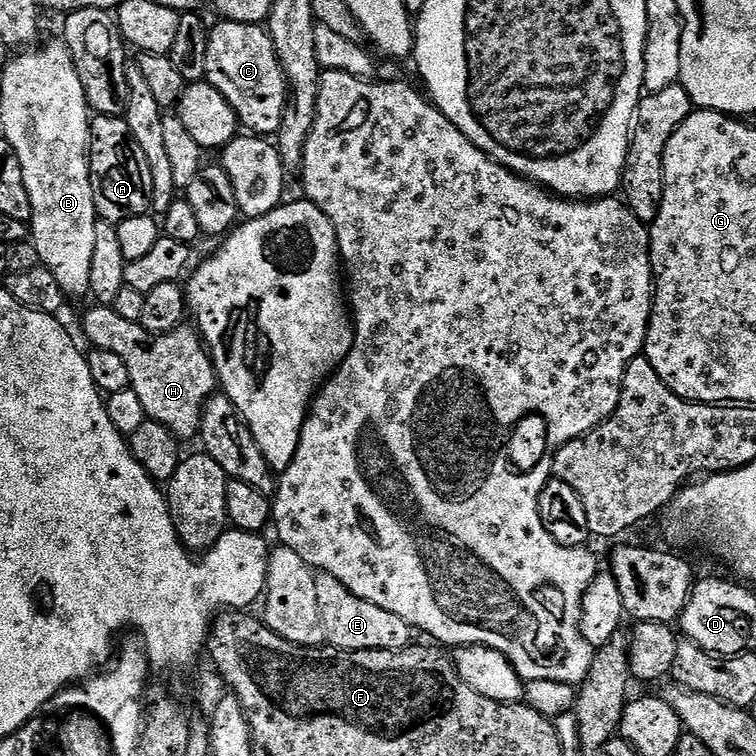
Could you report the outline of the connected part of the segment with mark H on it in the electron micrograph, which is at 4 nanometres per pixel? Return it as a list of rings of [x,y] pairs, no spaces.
[[[92,306],[84,316],[84,336],[92,348],[110,350],[118,354],[122,362],[126,362],[126,370],[130,370],[131,387],[138,394],[150,420],[164,424],[181,442],[195,441],[199,437],[202,409],[217,391],[218,379],[212,357],[195,327],[181,326],[173,332],[167,332],[165,336],[156,336],[153,332],[146,331],[140,323],[126,322],[126,318],[118,318],[118,314],[110,306]]]

